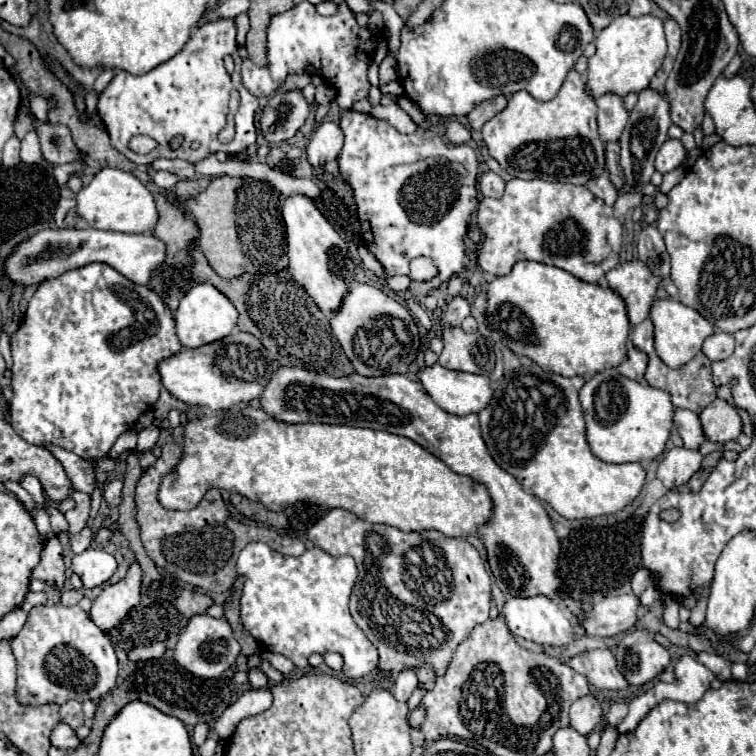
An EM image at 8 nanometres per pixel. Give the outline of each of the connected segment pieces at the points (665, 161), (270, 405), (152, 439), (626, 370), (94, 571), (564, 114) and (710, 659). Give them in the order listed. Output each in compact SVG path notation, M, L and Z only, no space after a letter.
M667 139L657 153L655 169L659 173L669 173L685 161L685 155L687 155L687 151L679 139Z
M279 367L277 373L273 373L269 385L263 391L261 407L273 415L275 419L287 421L287 423L337 423L337 425L353 425L353 427L369 427L379 429L387 433L395 433L401 437L409 437L411 441L419 443L423 449L427 449L431 455L441 459L451 471L471 477L475 483L485 485L489 491L489 497L493 501L493 517L479 527L479 539L483 541L487 549L487 559L491 573L495 577L497 587L507 597L531 597L531 595L547 595L553 601L565 603L569 613L575 617L579 611L583 611L583 603L577 599L571 599L567 595L567 587L563 587L563 579L559 579L559 555L561 555L561 541L553 529L553 523L545 511L545 505L535 499L529 491L525 491L519 481L503 471L489 455L487 445L483 443L481 431L479 431L479 419L477 415L465 415L455 417L443 411L433 399L427 399L427 391L423 391L423 385L417 381L407 379L405 375L383 375L383 377L363 377L359 373L353 373L349 377L331 377L327 373L311 373L301 367Z
M155 421L151 427L147 427L147 429L143 429L143 431L139 433L139 445L137 445L137 449L139 449L139 451L149 451L149 449L153 449L153 447L157 445L159 433L161 433L161 425L159 425L159 421Z
M629 345L629 357L627 357L625 363L621 363L621 365L617 367L617 371L619 371L621 375L625 375L625 377L629 377L629 379L633 379L633 381L639 381L641 385L645 385L647 381L643 379L643 375L645 375L645 369L647 369L647 359L649 359L647 353L643 353L643 351L639 351L637 347Z
M89 547L73 557L71 569L81 577L87 589L93 589L109 581L109 577L117 571L117 561L111 553Z
M575 69L551 101L537 101L527 91L511 95L507 107L483 125L481 135L501 169L519 179L585 185L605 171L605 143L597 131L597 105L587 95L585 77Z
M697 653L695 657L701 665L705 665L707 669L711 669L713 673L717 673L717 677L721 681L729 681L731 679L731 661L721 657L721 655L715 655L715 653Z

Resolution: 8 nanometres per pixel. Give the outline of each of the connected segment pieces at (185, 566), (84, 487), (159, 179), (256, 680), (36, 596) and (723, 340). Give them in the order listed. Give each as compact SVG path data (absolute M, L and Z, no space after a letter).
M169 443L163 447L161 457L155 465L147 467L137 481L135 489L135 505L137 505L137 523L141 531L141 541L147 555L155 561L157 567L165 569L173 577L193 577L187 583L201 587L205 591L225 593L231 589L235 577L238 577L235 565L239 553L251 541L263 541L271 545L275 551L305 551L305 545L299 539L291 539L287 535L279 535L271 527L251 527L235 521L217 489L209 489L203 501L191 511L167 511L157 501L157 489L173 465L177 463L181 453L181 445Z
M45 447L51 451L51 455L55 455L55 459L61 461L63 469L67 471L67 477L71 479L73 487L85 493L91 493L95 487L95 473L93 467L89 465L89 461L81 459L79 455L63 449L63 447Z
M155 171L153 173L153 183L161 189L173 189L177 181L179 181L179 177L175 173L167 173L167 171Z
M251 669L249 671L249 683L255 689L265 689L269 685L269 679L267 679L267 675L261 669Z
M29 591L29 593L27 593L27 597L25 597L25 601L23 601L23 605L21 605L21 609L23 609L25 613L29 613L33 607L43 605L43 603L47 603L47 601L49 601L47 593Z
M715 331L711 337L705 339L705 343L703 343L703 353L705 353L711 361L721 361L721 359L727 359L727 357L731 355L733 347L735 347L733 335L723 333L723 331Z

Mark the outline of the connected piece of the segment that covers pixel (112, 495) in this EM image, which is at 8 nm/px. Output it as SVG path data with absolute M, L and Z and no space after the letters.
M117 479L109 481L109 485L105 487L105 493L103 493L105 501L107 501L109 505L119 505L122 500L121 499L122 488L123 488L123 483L121 481Z

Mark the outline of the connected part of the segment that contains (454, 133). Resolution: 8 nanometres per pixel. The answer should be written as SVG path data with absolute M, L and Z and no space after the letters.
M449 121L449 123L447 123L445 135L447 135L447 139L449 139L451 143L455 143L455 145L461 145L461 143L469 143L469 141L471 141L471 131L469 131L465 125L457 123L457 121Z

